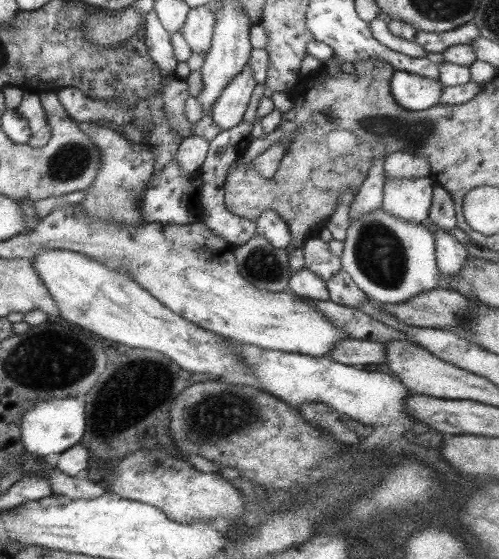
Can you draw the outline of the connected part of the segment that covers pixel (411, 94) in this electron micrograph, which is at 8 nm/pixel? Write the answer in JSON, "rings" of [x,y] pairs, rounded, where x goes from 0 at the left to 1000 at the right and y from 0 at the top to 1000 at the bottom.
{"rings":[[[792,127],[780,147],[788,179],[812,197],[842,199],[880,186],[884,150],[810,127]]]}

